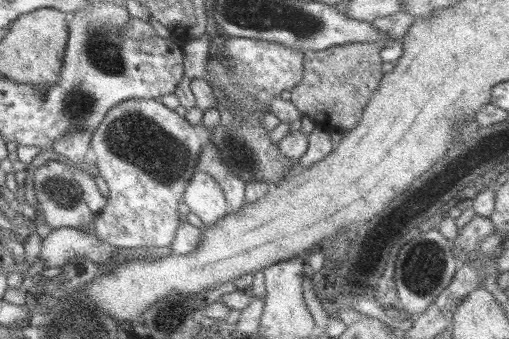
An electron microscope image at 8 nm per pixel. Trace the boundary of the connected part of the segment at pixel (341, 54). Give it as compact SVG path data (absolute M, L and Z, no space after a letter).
M351 43L323 50L307 50L303 53L302 76L291 88L290 104L313 119L315 127L327 134L332 131L347 132L357 124L371 93L379 85L381 59L379 51L383 44Z

